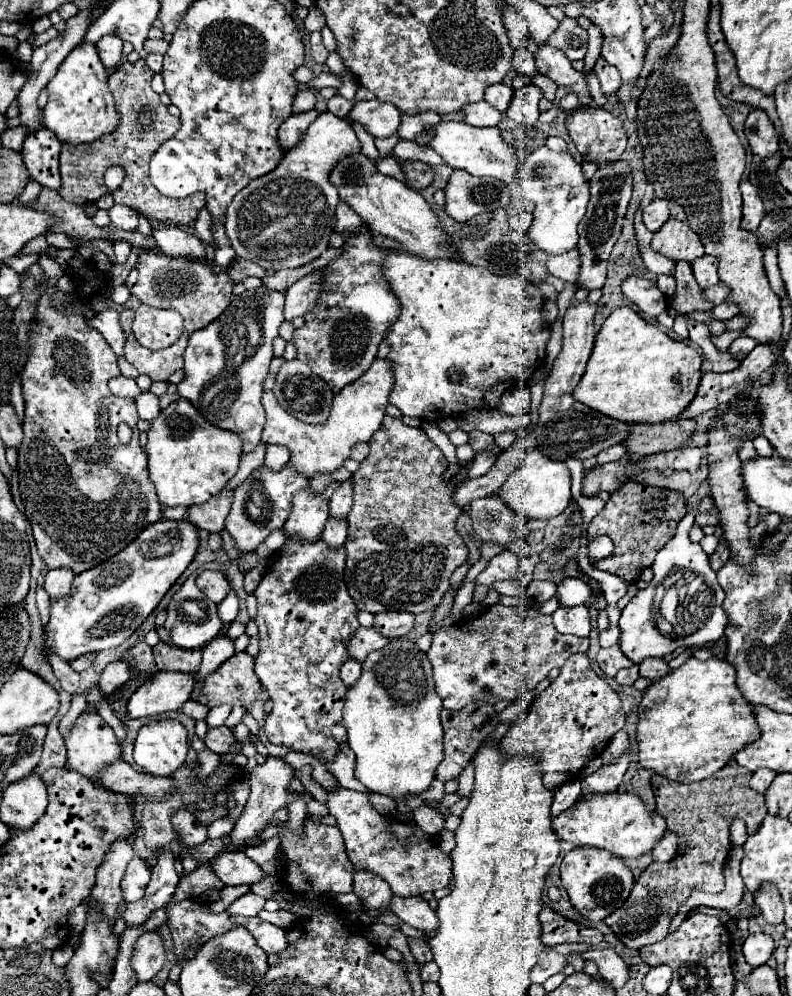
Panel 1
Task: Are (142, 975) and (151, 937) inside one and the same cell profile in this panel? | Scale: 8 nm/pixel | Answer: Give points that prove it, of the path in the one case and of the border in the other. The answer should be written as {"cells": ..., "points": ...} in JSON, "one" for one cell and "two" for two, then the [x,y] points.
{"cells":"one","points":[[144,955]]}

